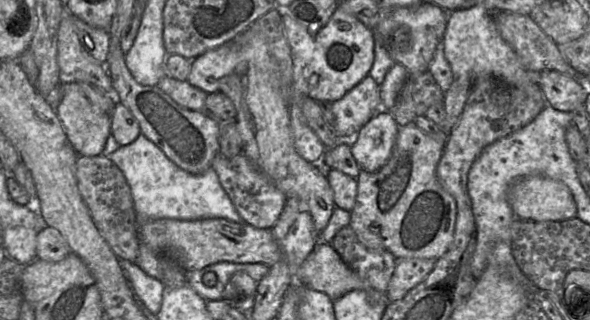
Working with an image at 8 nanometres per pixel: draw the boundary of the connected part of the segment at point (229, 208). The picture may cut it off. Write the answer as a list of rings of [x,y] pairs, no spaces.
[[[142,133],[132,143],[120,146],[107,157],[118,166],[130,186],[137,227],[144,221],[160,218],[225,218],[233,222],[243,222],[211,167],[201,174],[189,173],[172,162]]]

